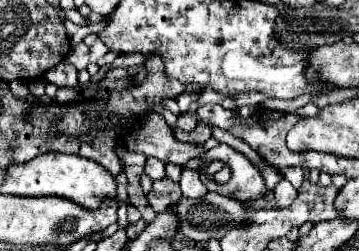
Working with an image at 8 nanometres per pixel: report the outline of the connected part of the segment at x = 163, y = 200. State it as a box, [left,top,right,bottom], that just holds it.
[147,178,181,212]

